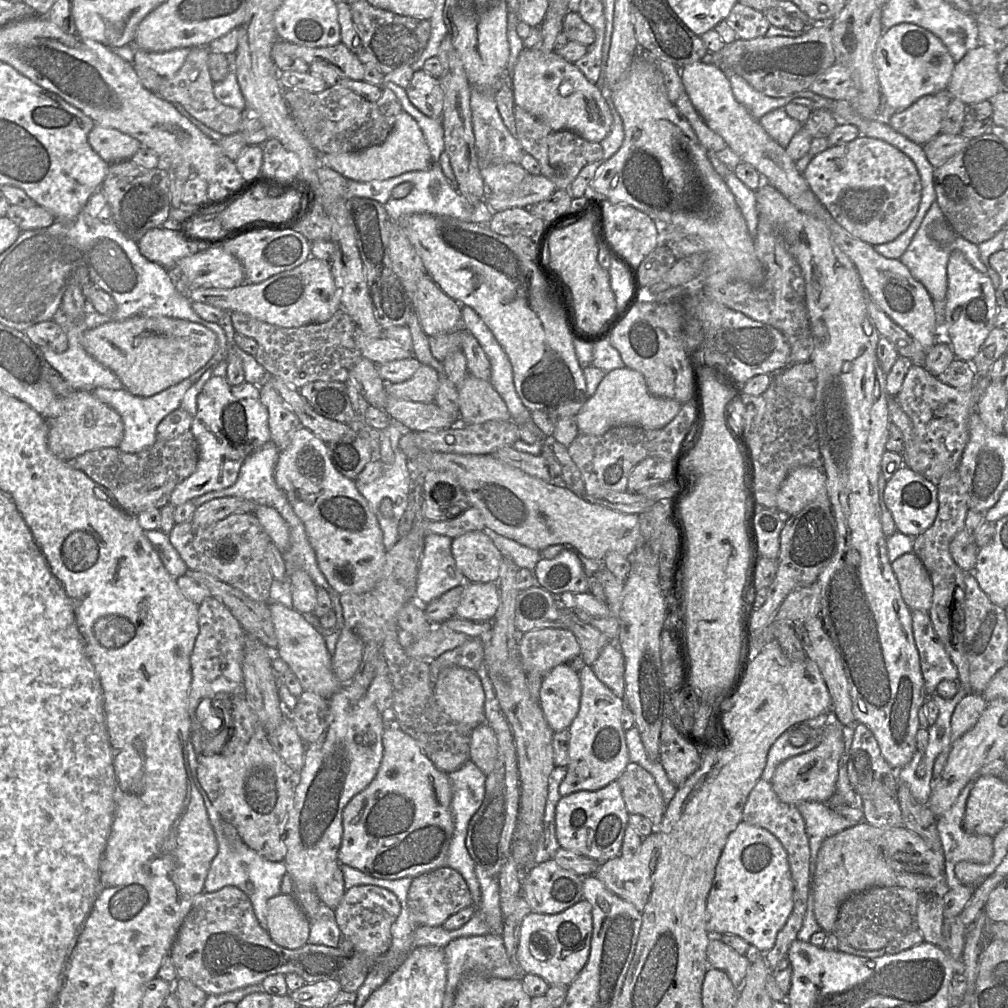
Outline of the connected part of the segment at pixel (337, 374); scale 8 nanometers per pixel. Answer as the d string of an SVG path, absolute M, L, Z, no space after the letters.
M342 309L326 322L294 328L275 326L241 312L229 314L235 333L256 341L254 358L268 375L280 378L296 389L314 381L346 382L355 364L363 357L354 340L357 325Z

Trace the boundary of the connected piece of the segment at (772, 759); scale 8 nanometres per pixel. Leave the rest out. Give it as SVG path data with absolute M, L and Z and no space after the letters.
M792 730L785 731L771 746L767 756L767 763L761 776L763 780L770 782L778 765L789 758L813 750L820 743L820 737L815 737L810 738L809 741L801 747L794 747L789 741L790 731Z

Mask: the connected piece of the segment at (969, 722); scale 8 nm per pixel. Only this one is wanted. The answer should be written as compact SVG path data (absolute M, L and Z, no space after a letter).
M968 692L951 717L951 744L972 729L987 706L981 693Z

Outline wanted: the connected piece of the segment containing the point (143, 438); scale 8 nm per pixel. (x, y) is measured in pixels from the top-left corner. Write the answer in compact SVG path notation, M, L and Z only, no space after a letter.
M212 359L188 378L149 397L136 396L125 389L95 388L93 394L100 401L113 408L122 419L124 434L118 448L126 453L137 453L152 446L156 441L156 429L159 422L173 410L180 407L186 391L211 367Z

